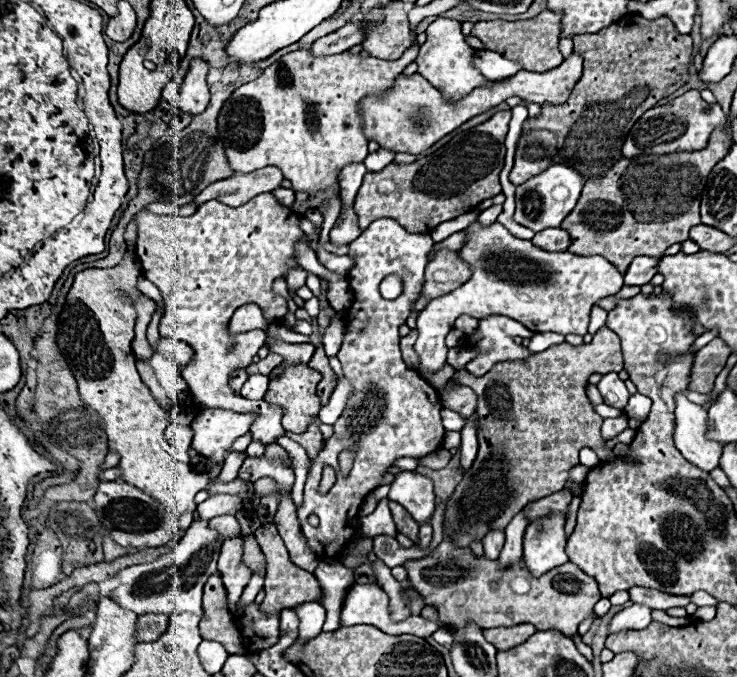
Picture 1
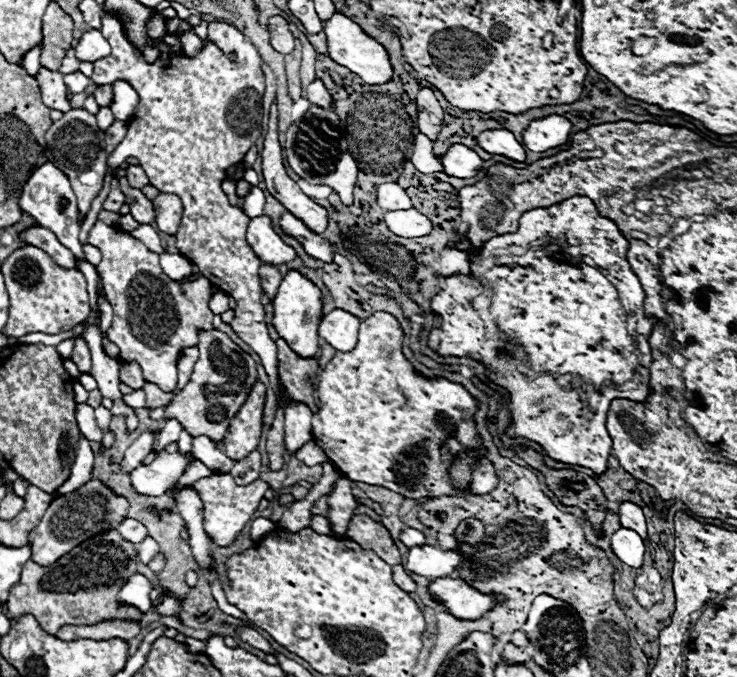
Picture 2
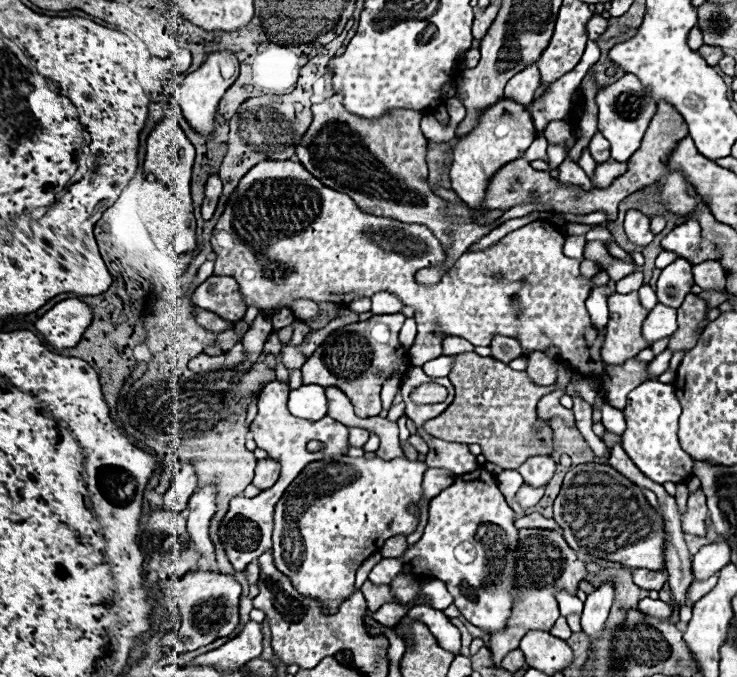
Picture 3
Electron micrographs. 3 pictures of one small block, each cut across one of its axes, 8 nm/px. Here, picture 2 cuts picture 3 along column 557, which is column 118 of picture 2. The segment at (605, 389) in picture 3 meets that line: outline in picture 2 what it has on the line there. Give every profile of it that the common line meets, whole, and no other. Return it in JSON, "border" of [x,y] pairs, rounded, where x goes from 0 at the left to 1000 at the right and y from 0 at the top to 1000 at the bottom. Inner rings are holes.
{"border":[[[130,328],[119,346],[119,360],[130,363],[138,372],[138,387],[130,393],[141,434],[155,458],[152,482],[147,484],[147,499],[163,514],[163,532],[179,535],[185,532],[193,544],[195,561],[217,570],[223,579],[233,579],[239,573],[242,549],[239,549],[239,535],[244,529],[247,514],[252,511],[266,511],[269,508],[269,487],[285,487],[288,484],[288,470],[290,464],[282,455],[282,443],[288,440],[288,419],[282,411],[269,411],[258,417],[236,417],[231,414],[214,387],[214,375],[201,369],[190,355],[185,355],[176,343],[160,337],[160,334],[147,334],[141,328]]]}

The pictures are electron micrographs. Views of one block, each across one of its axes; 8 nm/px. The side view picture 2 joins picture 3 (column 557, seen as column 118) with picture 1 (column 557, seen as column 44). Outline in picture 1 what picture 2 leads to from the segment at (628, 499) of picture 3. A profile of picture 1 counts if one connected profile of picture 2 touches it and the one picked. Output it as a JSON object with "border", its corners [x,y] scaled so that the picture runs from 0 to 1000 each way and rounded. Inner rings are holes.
{"border":[[[744,759],[744,765],[730,765],[727,771],[719,771],[711,789],[711,830],[719,839],[725,851],[733,851],[760,833],[771,830],[768,818],[768,762],[765,759]]]}

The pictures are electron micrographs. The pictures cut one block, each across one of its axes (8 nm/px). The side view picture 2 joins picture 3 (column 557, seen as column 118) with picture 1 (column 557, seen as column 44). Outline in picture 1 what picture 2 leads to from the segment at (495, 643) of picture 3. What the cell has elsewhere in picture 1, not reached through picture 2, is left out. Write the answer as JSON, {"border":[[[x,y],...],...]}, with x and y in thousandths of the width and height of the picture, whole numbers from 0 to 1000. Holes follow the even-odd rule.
{"border":[[[609,795],[586,812],[578,824],[559,827],[548,833],[554,842],[554,857],[575,880],[578,895],[589,895],[597,907],[602,925],[630,925],[643,919],[651,928],[692,928],[711,919],[727,925],[727,931],[757,931],[765,939],[784,934],[784,925],[792,913],[806,907],[806,892],[817,883],[811,863],[803,851],[792,848],[776,830],[754,836],[738,845],[733,854],[725,854],[711,836],[700,830],[689,839],[678,839],[676,827],[662,827],[657,821],[643,821],[638,812],[624,812],[613,806]],[[607,796],[607,798],[605,798]],[[776,848],[776,860],[773,860]],[[711,851],[719,860],[719,869],[711,877],[700,874],[700,857]]]}

